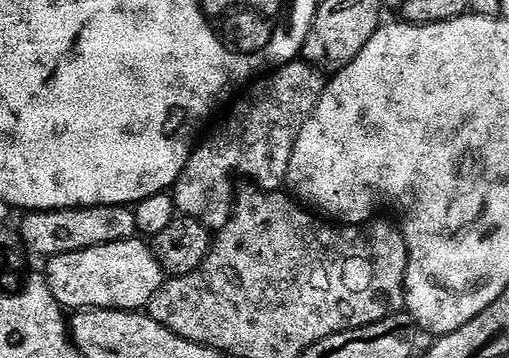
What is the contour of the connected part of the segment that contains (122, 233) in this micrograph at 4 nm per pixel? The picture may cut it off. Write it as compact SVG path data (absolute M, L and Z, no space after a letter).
M102 204L92 208L54 208L52 212L27 212L23 225L17 232L28 253L42 258L73 254L77 250L89 250L93 246L105 246L109 242L125 242L136 239L138 228L135 213L122 204Z

